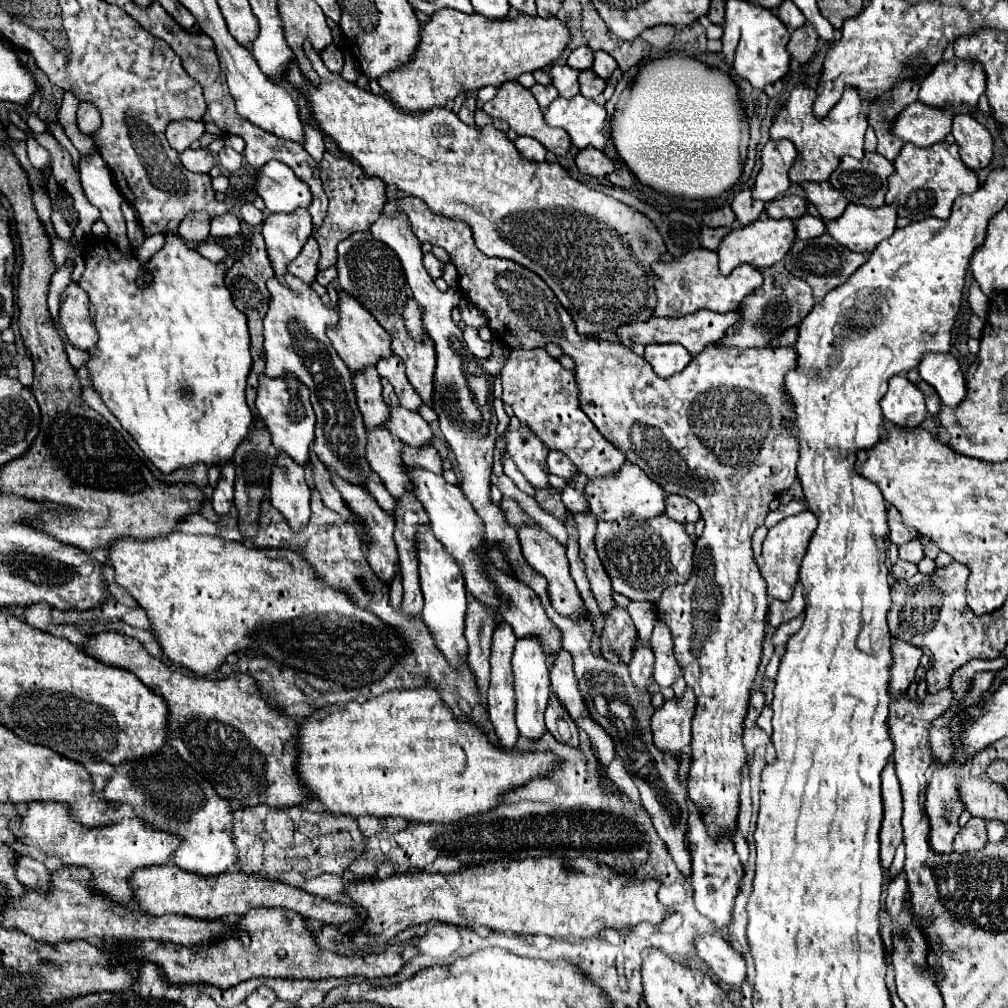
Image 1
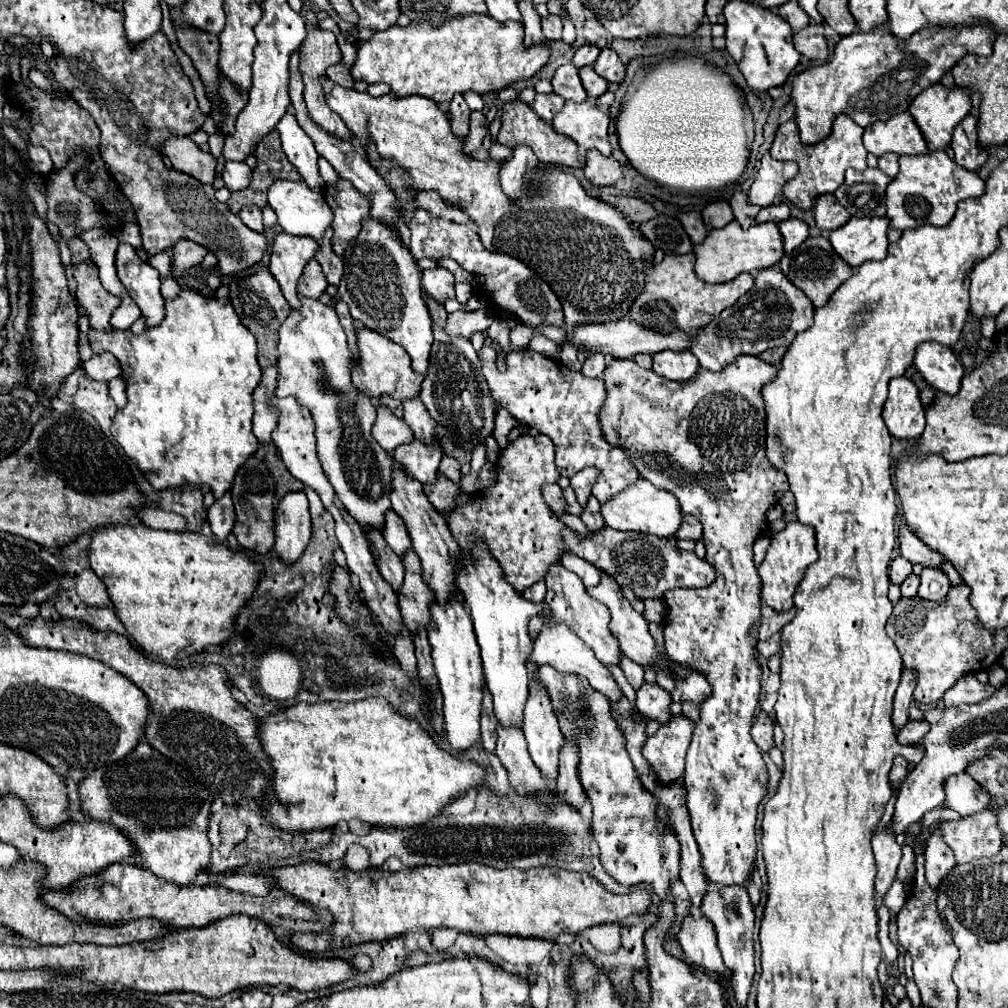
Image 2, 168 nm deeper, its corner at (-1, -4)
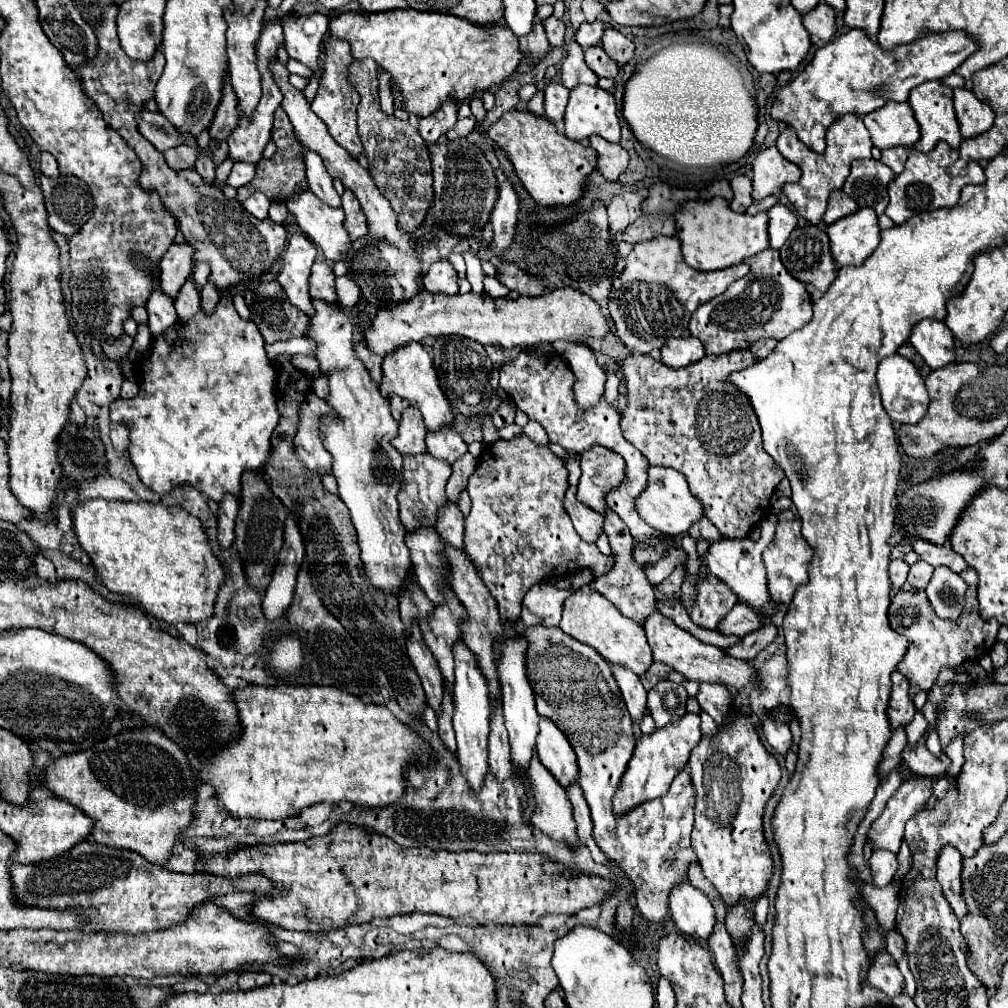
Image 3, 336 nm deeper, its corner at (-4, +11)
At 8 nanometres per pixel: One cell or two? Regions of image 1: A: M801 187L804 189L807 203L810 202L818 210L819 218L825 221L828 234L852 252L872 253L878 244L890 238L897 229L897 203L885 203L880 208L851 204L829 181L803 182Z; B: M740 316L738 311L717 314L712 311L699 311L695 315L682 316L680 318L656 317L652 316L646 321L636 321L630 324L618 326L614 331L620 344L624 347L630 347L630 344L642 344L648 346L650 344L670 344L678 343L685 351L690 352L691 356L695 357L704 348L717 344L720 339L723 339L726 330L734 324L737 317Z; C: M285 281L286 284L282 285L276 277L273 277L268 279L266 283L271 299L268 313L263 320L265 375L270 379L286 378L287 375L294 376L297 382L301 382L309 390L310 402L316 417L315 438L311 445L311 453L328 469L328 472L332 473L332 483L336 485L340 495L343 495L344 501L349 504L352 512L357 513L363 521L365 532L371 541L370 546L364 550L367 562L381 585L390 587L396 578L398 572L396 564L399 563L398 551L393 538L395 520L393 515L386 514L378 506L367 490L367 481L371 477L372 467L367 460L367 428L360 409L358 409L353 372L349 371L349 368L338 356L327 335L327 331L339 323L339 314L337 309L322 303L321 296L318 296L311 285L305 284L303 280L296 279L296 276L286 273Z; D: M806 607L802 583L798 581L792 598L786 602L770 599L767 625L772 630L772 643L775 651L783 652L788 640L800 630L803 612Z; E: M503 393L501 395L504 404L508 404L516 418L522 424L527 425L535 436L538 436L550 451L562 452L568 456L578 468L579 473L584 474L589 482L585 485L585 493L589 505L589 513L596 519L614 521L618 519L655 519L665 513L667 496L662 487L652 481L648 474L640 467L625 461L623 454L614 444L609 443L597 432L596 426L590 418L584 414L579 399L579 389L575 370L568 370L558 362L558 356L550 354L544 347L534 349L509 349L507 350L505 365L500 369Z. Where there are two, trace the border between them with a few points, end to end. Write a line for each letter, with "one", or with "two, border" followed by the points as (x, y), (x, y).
A: two, border (848, 203), (840, 215), (825, 221)
B: one
C: two, border (332, 474), (335, 474), (345, 482), (366, 489)
D: two, border (802, 615), (798, 614), (772, 630)
E: two, border (625, 461), (618, 473), (589, 481)

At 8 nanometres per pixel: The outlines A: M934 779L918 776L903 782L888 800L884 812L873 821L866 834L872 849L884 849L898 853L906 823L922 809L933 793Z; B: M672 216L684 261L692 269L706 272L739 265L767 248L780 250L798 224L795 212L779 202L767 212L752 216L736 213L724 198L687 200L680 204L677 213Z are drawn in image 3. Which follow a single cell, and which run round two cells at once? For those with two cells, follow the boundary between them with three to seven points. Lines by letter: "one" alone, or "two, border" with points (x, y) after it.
A: one
B: two, border (767, 212), (767, 241), (769, 247)

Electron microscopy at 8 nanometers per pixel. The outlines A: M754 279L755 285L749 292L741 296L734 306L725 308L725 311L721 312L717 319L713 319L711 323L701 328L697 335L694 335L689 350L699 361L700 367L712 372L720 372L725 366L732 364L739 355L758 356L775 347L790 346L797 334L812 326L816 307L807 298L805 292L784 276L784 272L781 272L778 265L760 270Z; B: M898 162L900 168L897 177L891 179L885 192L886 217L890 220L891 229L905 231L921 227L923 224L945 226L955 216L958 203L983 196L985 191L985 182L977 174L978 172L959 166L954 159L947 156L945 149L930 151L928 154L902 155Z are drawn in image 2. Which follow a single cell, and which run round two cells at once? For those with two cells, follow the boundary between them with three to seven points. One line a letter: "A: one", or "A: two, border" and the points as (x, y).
A: one
B: one

